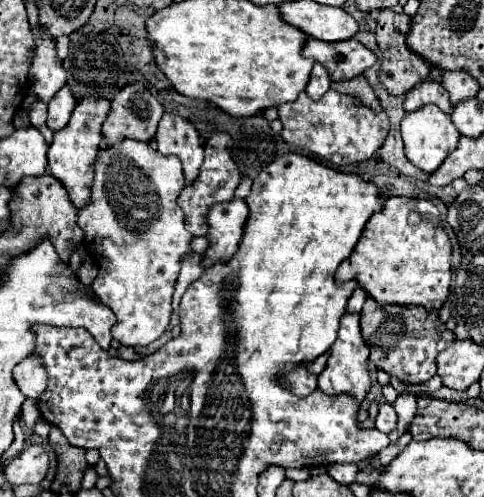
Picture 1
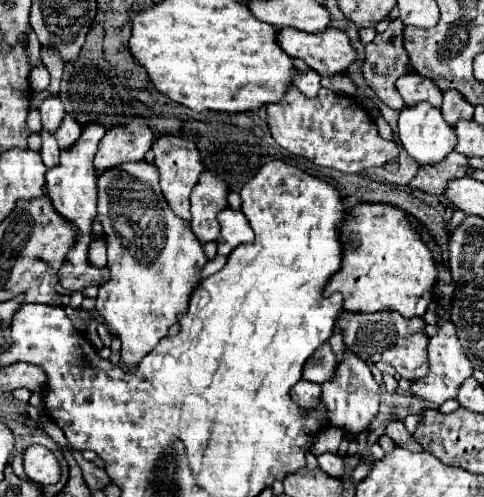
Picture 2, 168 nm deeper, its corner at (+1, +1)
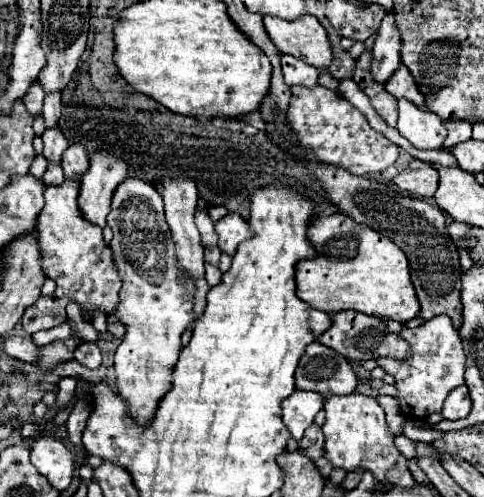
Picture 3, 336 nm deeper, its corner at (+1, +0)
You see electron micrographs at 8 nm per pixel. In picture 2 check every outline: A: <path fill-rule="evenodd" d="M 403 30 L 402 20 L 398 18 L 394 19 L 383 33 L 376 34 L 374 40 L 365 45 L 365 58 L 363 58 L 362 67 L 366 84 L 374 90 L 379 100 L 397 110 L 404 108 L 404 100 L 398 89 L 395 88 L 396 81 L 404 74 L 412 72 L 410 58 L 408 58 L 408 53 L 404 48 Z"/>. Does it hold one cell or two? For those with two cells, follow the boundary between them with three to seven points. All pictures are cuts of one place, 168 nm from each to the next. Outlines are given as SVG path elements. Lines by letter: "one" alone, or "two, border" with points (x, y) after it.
A: one

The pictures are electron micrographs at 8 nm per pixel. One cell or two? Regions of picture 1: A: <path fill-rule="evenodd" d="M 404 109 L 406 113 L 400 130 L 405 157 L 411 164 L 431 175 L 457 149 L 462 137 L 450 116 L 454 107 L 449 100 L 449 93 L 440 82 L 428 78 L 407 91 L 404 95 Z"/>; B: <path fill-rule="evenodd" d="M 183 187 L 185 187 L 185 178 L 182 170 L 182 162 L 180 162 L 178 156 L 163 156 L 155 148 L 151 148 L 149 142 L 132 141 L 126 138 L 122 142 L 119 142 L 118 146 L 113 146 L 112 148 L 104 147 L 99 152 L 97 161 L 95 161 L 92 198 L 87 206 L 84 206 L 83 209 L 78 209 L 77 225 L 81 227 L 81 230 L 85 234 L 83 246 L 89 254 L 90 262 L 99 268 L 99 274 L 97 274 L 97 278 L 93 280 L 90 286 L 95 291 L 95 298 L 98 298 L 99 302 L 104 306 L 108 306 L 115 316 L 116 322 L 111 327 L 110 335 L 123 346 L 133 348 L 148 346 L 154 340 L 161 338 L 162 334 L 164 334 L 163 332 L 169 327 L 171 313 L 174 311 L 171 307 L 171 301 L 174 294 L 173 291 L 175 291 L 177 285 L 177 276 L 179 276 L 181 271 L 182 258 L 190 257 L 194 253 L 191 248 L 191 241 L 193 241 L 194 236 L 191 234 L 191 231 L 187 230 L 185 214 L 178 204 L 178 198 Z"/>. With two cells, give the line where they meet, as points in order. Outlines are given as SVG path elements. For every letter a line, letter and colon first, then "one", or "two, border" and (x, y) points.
A: two, border (406, 112), (413, 111), (425, 104), (433, 104), (449, 114)
B: one

